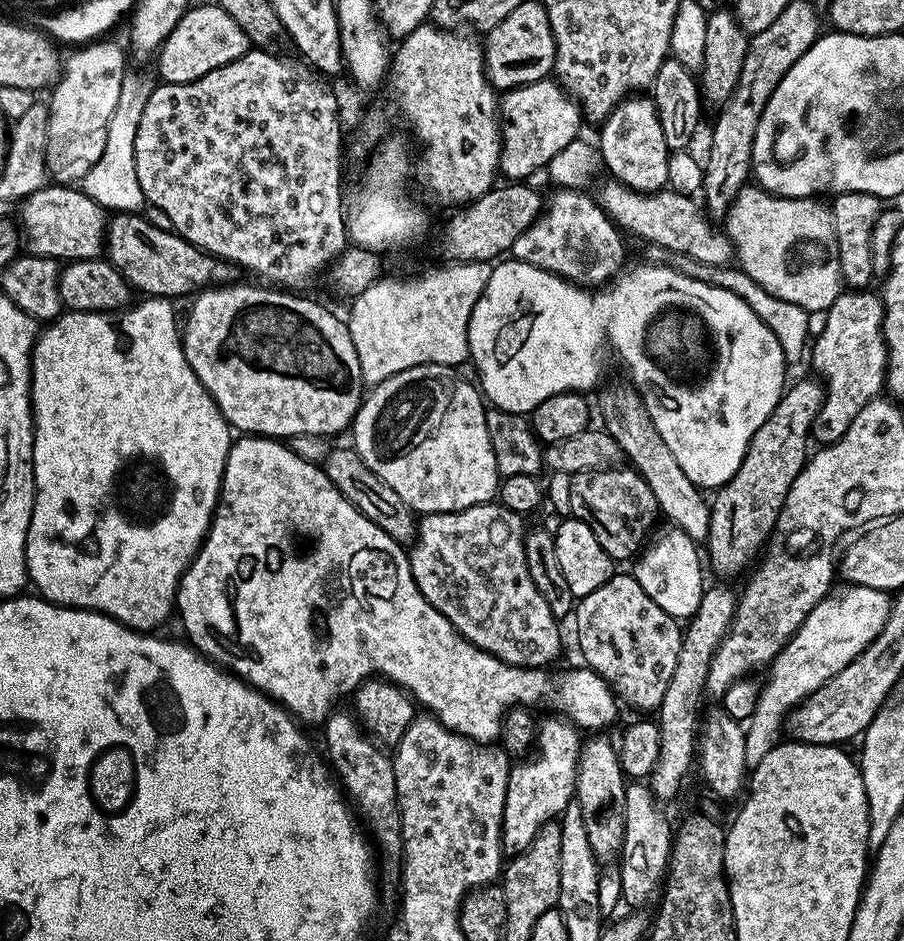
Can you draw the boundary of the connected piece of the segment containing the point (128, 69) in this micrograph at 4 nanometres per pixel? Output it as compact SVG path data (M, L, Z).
M132 48L129 49L128 52L129 56L126 60L126 67L124 69L124 74L122 78L122 87L121 87L121 93L118 94L118 105L110 110L109 120L108 120L108 126L107 130L104 134L104 144L103 144L103 150L102 154L100 154L92 163L92 168L87 172L87 174L84 176L84 178L80 182L80 186L82 191L90 197L94 198L96 202L98 202L105 211L113 212L116 214L119 214L121 212L131 212L133 214L139 213L142 209L141 206L145 205L145 199L144 195L142 194L142 188L138 185L138 176L137 176L137 164L134 162L134 140L137 138L137 126L139 122L141 122L142 118L142 111L146 108L146 102L150 100L150 95L153 93L153 90L156 88L156 86L159 84L159 67L158 67L158 59L159 59L159 50L146 50L144 53L142 53L140 50L134 50Z

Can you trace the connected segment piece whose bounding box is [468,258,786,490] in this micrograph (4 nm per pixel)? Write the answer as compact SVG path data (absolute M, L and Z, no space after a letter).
M513 258L507 260L505 264L497 263L493 267L490 282L486 282L486 290L478 298L474 306L474 314L470 314L468 327L468 355L475 362L480 375L478 387L495 407L506 410L509 414L531 414L539 404L546 402L546 398L554 394L563 392L588 394L588 391L599 382L600 375L604 372L604 351L607 350L609 344L616 351L617 358L628 367L628 372L632 375L631 383L642 393L644 404L648 408L654 426L658 428L658 433L661 434L666 445L670 446L674 457L678 458L678 463L685 471L686 478L690 478L690 482L696 484L701 490L707 490L707 488L717 490L734 478L735 472L743 462L751 436L766 421L786 389L786 379L784 380L786 363L782 346L779 345L778 338L774 336L769 326L763 324L761 318L754 314L754 310L746 301L743 301L738 294L731 293L730 290L691 280L686 274L671 270L664 270L664 272L625 271L615 277L611 286L592 291L587 287L569 283L563 276L557 276L555 272L548 272L538 266Z

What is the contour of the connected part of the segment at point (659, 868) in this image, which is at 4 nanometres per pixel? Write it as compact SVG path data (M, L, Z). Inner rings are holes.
M632 782L628 784L626 790L626 830L624 831L624 861L618 864L620 870L620 881L622 882L622 900L625 905L629 904L629 909L644 910L648 903L655 901L661 895L662 885L668 874L668 861L672 859L672 849L674 847L674 824L664 817L664 812L660 808L655 794L644 782Z

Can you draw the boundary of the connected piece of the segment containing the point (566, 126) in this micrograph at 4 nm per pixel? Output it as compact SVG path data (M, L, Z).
M555 79L507 89L499 97L500 105L500 167L509 181L532 178L536 171L547 169L549 162L580 135L582 113L580 105L560 87Z

